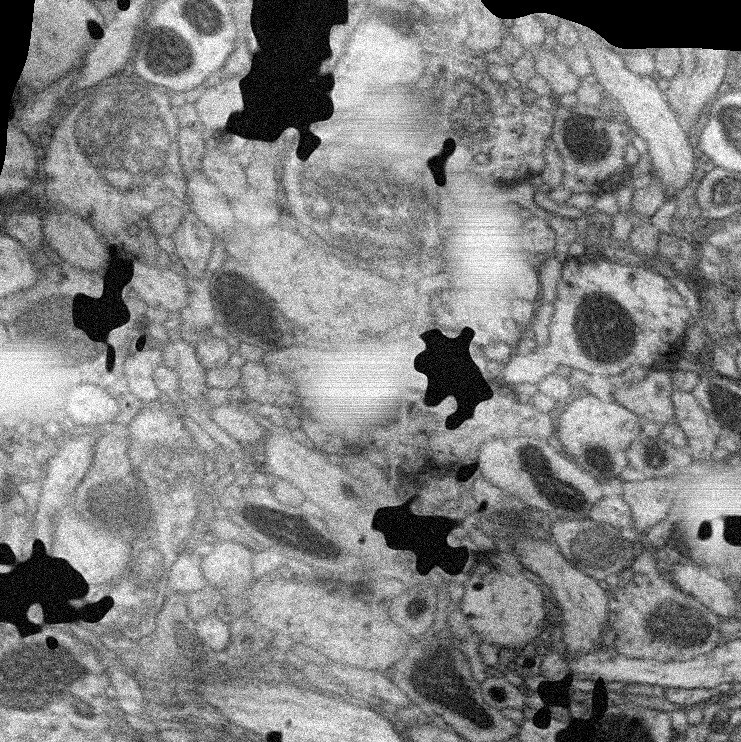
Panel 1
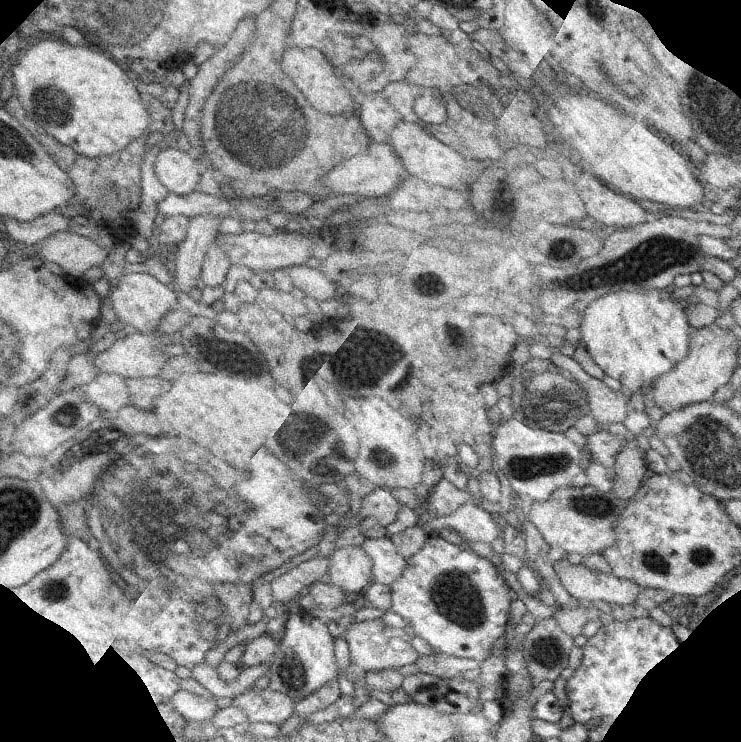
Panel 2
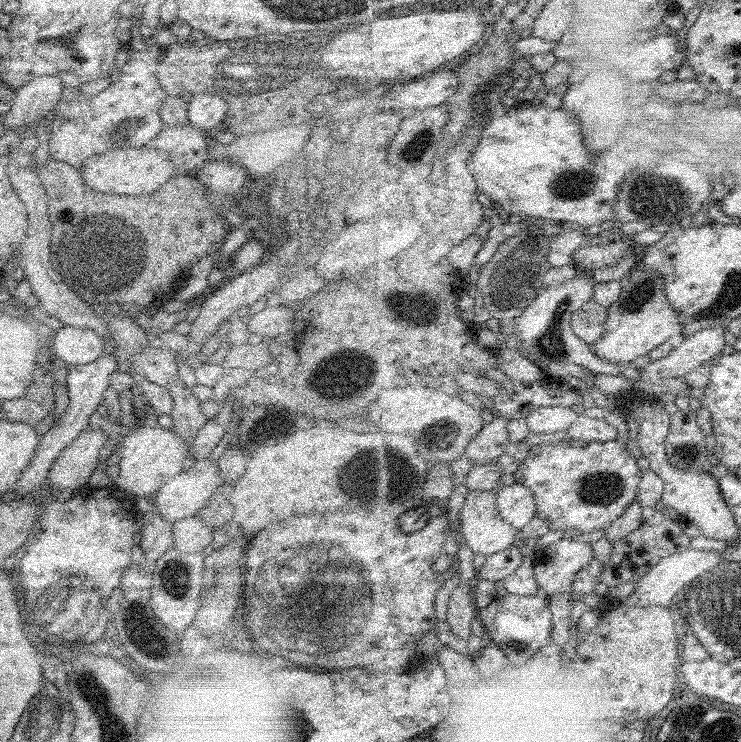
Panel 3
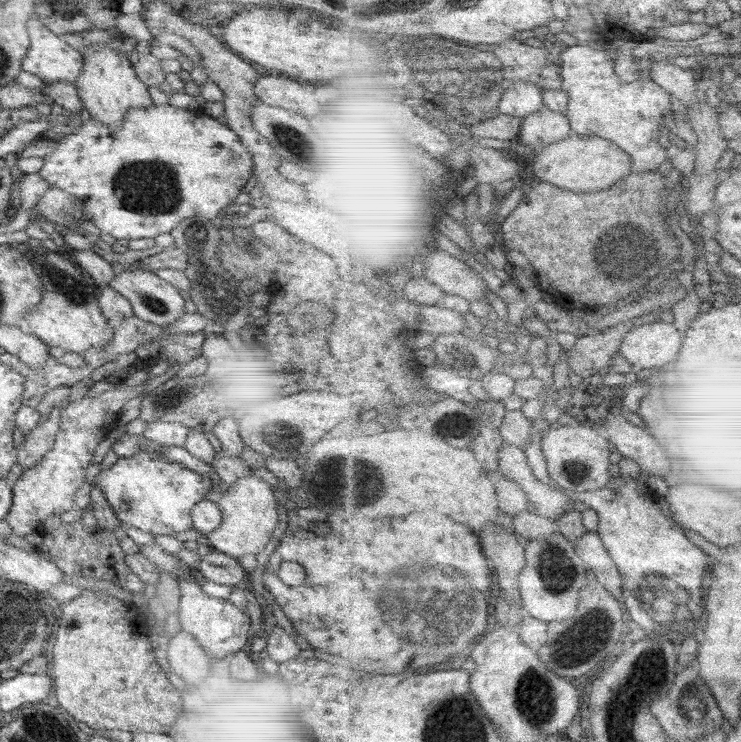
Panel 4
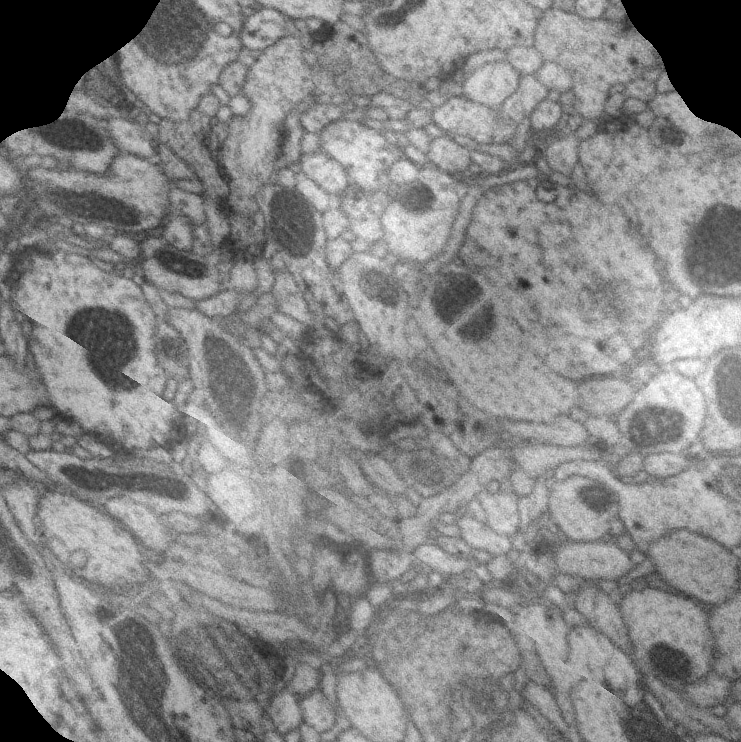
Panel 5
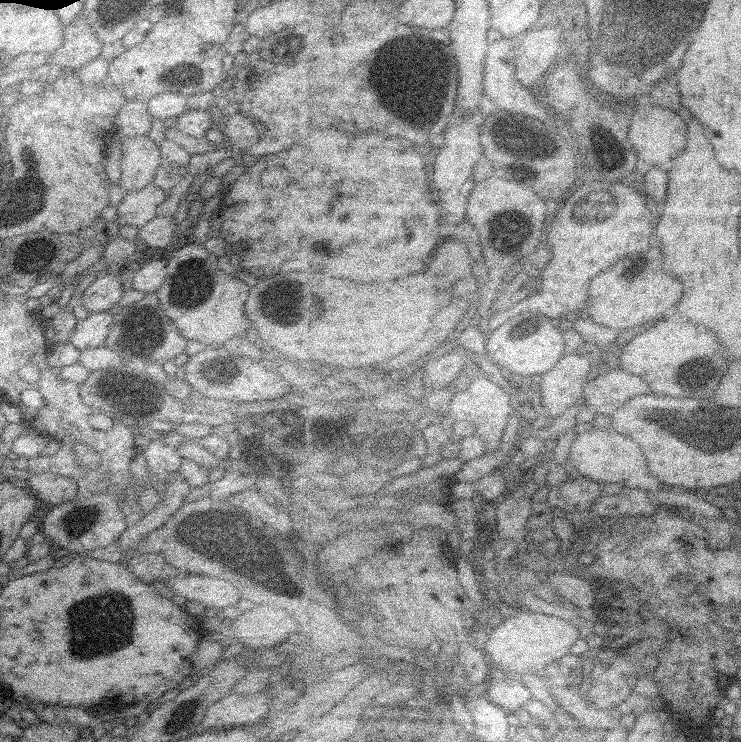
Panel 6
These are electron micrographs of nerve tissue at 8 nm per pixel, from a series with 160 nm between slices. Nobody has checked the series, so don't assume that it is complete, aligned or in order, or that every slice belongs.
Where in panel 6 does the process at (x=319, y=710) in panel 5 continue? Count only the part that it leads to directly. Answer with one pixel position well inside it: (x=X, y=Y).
(x=511, y=693)

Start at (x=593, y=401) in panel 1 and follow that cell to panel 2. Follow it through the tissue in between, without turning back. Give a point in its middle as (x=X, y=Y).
(x=580, y=521)

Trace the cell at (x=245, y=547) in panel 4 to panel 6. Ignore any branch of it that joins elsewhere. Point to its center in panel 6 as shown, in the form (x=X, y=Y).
(x=203, y=305)

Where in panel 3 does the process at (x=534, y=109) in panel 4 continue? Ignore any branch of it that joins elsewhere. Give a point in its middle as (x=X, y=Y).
(x=204, y=111)

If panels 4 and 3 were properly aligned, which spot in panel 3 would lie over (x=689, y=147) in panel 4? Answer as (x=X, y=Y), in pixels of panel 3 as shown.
(x=34, y=149)

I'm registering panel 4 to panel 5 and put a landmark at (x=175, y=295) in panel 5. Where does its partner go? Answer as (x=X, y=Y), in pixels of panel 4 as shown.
(x=154, y=264)

